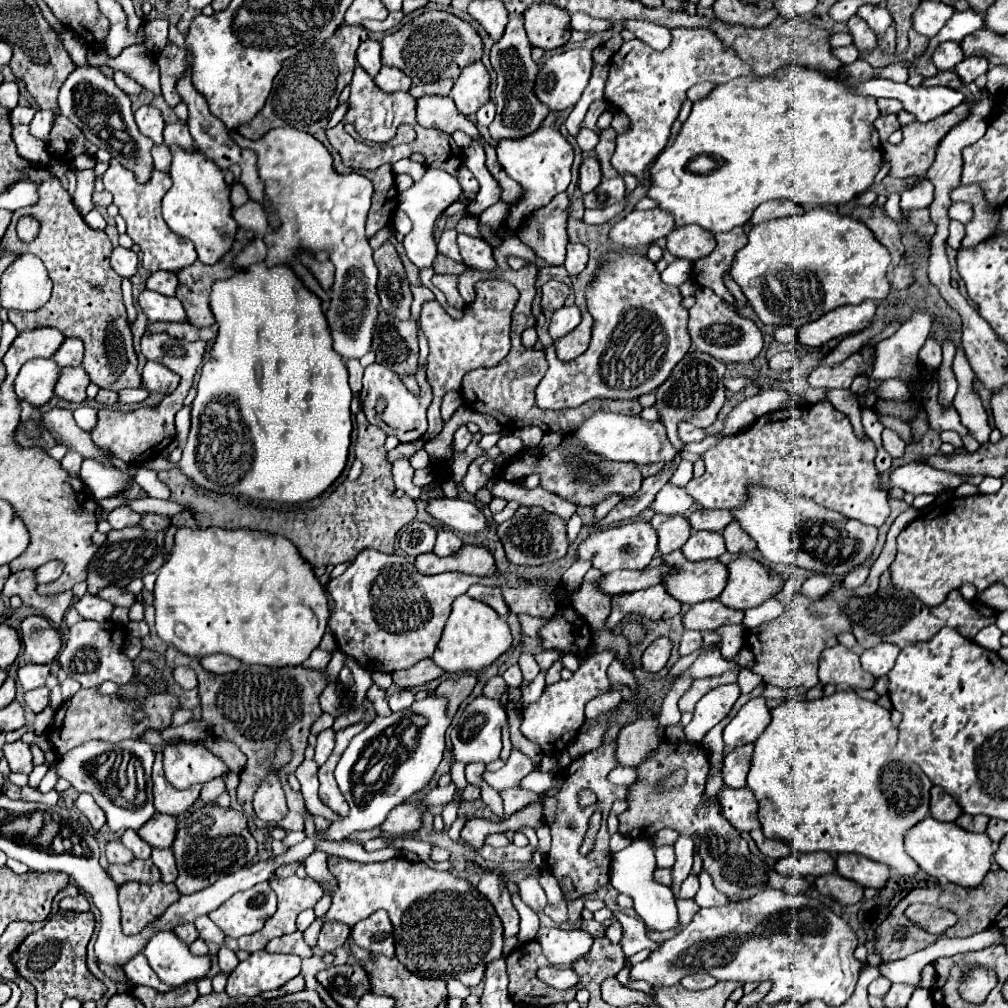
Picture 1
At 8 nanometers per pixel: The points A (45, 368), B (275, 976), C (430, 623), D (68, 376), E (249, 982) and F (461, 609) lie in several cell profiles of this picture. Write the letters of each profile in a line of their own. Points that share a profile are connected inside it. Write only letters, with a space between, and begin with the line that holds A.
A
B E
C
D
F

